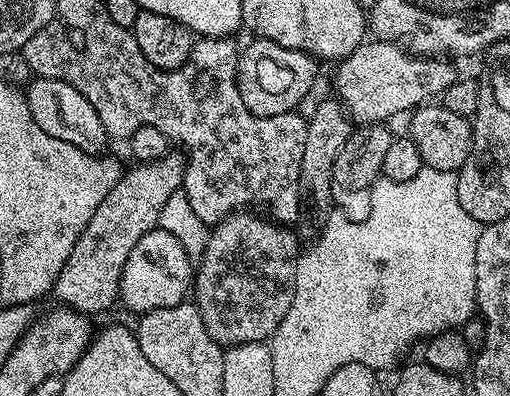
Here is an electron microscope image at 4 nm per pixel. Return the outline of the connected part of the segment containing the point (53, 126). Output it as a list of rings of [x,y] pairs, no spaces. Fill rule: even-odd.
[[[35,77],[26,82],[25,92],[29,111],[37,127],[41,127],[45,135],[53,135],[53,139],[65,139],[65,143],[73,143],[86,153],[99,155],[106,150],[103,148],[109,144],[109,138],[105,131],[105,123],[101,123],[93,103],[89,103],[89,99],[85,99],[85,95],[77,91],[77,87],[69,87],[69,83],[61,79]]]

